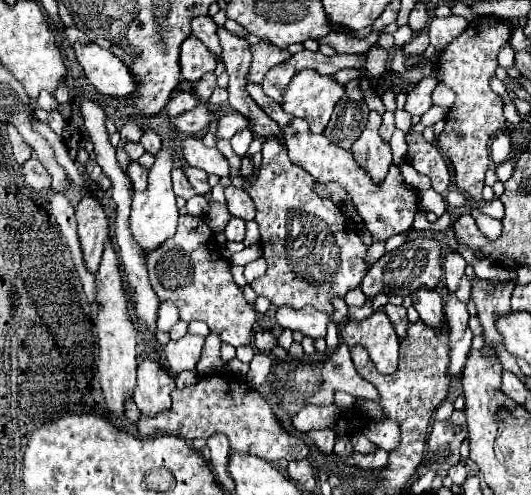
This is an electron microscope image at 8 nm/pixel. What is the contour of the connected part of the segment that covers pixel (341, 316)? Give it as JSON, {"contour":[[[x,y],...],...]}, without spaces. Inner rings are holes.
{"contour":[[[333,298],[333,314],[331,314],[331,322],[341,324],[347,320],[347,304],[343,298]]]}

